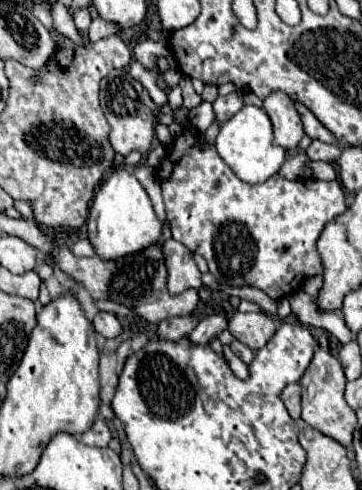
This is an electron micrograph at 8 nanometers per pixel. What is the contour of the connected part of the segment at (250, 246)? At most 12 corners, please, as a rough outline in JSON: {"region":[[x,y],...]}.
{"region":[[200,132],[158,178],[174,240],[274,300],[322,274],[338,180],[250,186]]}

